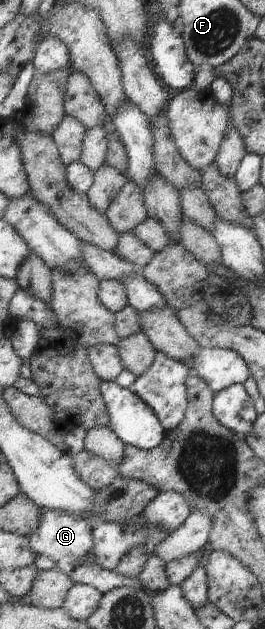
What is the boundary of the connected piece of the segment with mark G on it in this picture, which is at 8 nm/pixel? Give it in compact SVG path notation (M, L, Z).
M40 508L40 523L27 535L30 549L35 555L34 566L38 570L63 571L74 584L94 586L101 594L110 590L131 587L142 588L139 580L120 575L116 570L105 570L98 565L95 556L92 528L76 514L52 508Z

